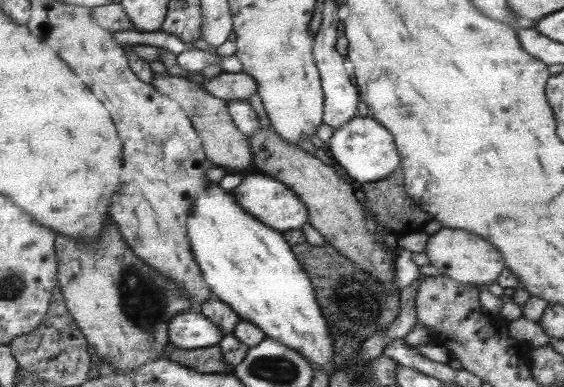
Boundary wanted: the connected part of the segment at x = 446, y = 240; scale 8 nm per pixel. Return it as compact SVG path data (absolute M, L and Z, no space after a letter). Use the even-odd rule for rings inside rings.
M441 227L436 232L429 229L429 238L425 245L425 256L433 268L437 268L441 275L451 280L461 281L463 284L489 285L505 269L504 262L499 258L499 250L493 244L471 232Z

